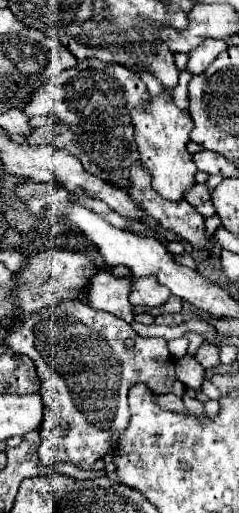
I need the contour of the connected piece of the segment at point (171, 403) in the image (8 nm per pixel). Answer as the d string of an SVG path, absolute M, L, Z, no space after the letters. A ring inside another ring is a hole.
M154 394L154 398L156 398L158 406L162 406L166 410L184 410L182 400L178 396L174 396L174 394Z

